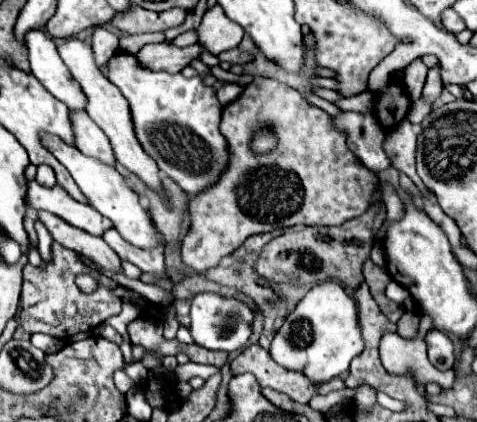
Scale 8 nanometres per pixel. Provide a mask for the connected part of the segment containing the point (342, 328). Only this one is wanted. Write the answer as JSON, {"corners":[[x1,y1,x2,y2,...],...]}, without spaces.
{"corners":[[320,283,296,305,272,339,270,357,288,371,302,373,314,387,340,377,362,351,356,303,338,283]]}

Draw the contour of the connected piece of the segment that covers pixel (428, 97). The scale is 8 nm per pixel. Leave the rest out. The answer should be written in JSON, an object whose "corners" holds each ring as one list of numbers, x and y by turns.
{"corners":[[434,65,434,67,428,69,428,79,426,79,426,85,424,85,424,91,422,91,422,99,428,101,428,103,434,103,440,97,440,91,442,91,440,71,442,71,440,65]]}

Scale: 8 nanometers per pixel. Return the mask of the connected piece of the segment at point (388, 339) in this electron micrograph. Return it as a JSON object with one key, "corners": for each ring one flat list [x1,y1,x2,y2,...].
{"corners":[[424,315,420,318,418,335,412,341,386,331,380,339,380,359,392,375,410,375,416,383,438,383,442,389,452,389,454,371,438,371,428,361,424,337,433,327,432,319]]}

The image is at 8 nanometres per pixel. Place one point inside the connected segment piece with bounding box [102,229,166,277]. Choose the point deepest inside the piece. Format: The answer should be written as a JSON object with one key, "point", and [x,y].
{"point":[152,262]}

